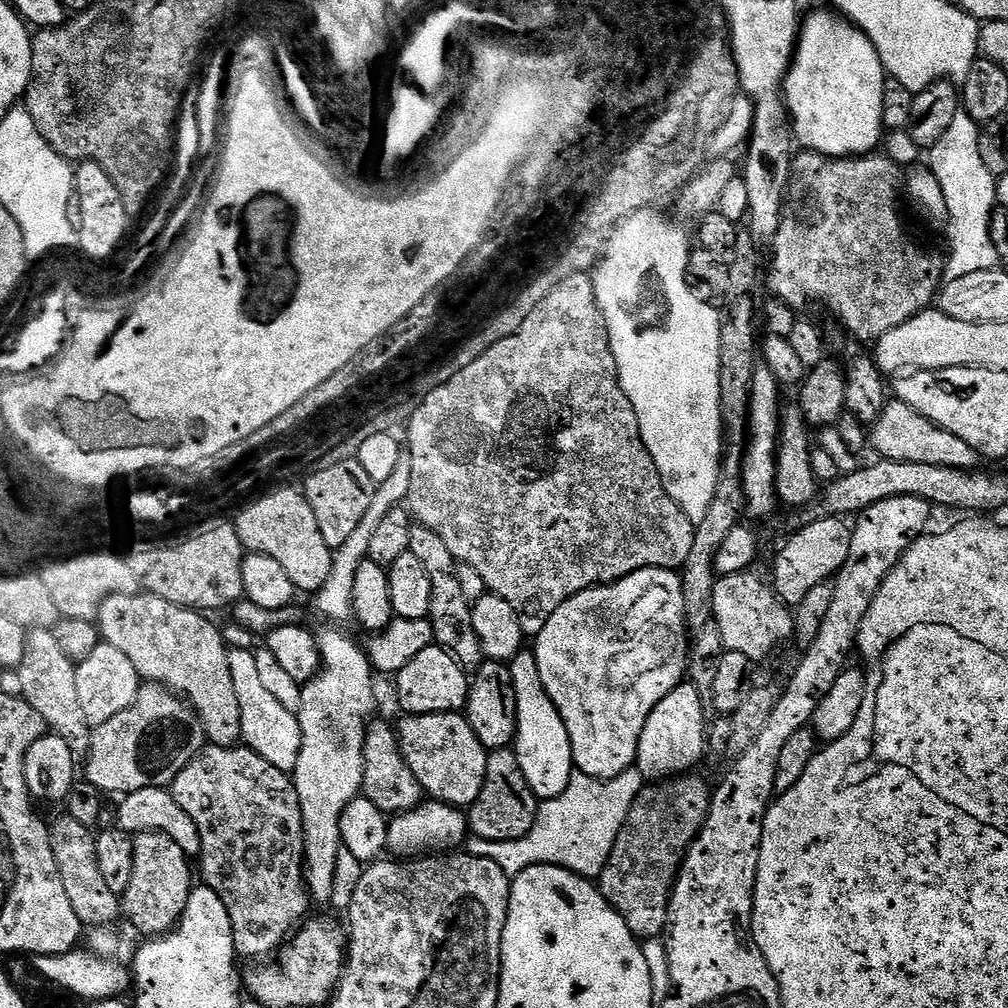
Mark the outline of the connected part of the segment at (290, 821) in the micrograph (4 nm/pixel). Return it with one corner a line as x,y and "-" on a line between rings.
208,746
188,763
182,774
178,774
170,791
200,831
202,847
198,853
198,872
204,875
203,883
207,887
224,897
239,955
271,957
268,955
272,951
275,953
309,915
310,888
306,883
304,818
293,777
271,764
253,748

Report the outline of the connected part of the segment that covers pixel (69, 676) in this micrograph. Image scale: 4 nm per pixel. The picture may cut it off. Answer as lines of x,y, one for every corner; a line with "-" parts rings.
36,630
29,635
24,663
18,669
21,688
19,691
24,699
42,714
45,725
53,733
72,742
87,741
90,736
90,725
83,710
83,700
79,697
76,665
77,661
68,657
66,650
62,650
62,642
58,642
55,631

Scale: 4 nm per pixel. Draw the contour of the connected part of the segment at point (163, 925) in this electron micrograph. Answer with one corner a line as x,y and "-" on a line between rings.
141,832
139,835
135,837
135,868
134,874
130,882
128,883
127,888
124,889
122,893
122,912
125,917
129,916
132,919
132,924
134,927
137,928
140,932
145,932
145,937
148,938
160,938
163,937
165,934
172,931
173,928
176,927
177,924
180,923
180,919
184,917
184,911
186,910
186,906
190,902
190,898
192,897
192,890
194,887
194,881
192,881
192,872
194,876
194,868
188,865
188,860
190,860
189,853
184,852
182,850
182,846
178,844
174,840
174,838
167,835
165,832

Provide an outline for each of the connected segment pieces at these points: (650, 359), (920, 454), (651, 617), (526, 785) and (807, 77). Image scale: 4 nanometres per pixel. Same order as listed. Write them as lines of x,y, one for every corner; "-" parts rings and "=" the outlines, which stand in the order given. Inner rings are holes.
633,215
616,232
591,273
592,285
596,288
597,300
608,323
608,337
612,339
620,385
634,406
634,414
638,414
642,442
658,466
666,494
674,498
674,502
693,522
699,522
706,518
706,510
710,510
710,502
714,502
720,481
720,462
726,447
720,409
722,316
690,283
688,260
692,257
694,244
688,241
687,230
675,228
660,216
650,215
=
895,398
889,399
879,419
870,428
870,444
876,447
876,456
894,462
926,462
926,466
950,466
951,468
975,469
982,457
970,446
962,442
958,434
938,426
926,418
914,406
=
643,568
626,578
616,581
615,584
602,584
594,588
587,588
574,598
562,602
554,614
550,614
550,622
542,626
542,630
534,637
534,655
538,662
538,672
542,674
542,686
546,686
546,694
554,702
558,714
562,714
562,722
566,722
566,730
570,734
572,743
573,765
585,776
595,776
597,780
613,780
616,776
629,771
636,764
636,755
639,750
639,740
642,738
643,727
651,712
662,698
668,694
677,684
681,683
680,671
685,671
685,661
690,656
690,636
688,640
689,625
686,623
686,597
684,594
683,579
671,568
=
511,747
495,749
488,757
482,794
470,808
471,831
481,840
517,840
532,829
537,811
536,795
530,790
530,782
526,782
526,774
522,774
522,766
518,764
515,751
=
813,11
803,21
798,33
794,63
788,70
783,85
783,98
790,113
790,124
794,129
794,140
801,149
821,152
824,156
867,156
875,153
880,144
884,127
884,64
872,39
851,20
835,11

